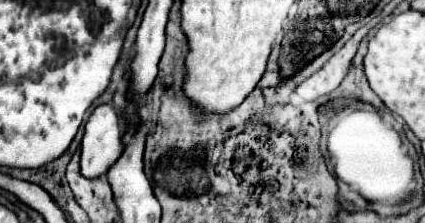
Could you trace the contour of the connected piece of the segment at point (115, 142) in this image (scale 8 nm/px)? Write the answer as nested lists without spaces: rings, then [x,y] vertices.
[[[99,104],[85,124],[81,142],[81,174],[85,178],[103,176],[121,156],[123,140],[117,112],[111,104]]]

